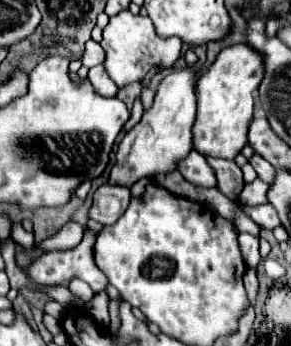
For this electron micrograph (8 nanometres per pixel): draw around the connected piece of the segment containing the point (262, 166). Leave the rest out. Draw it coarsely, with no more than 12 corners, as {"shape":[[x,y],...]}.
{"shape":[[259,154],[249,158],[257,176],[263,182],[271,182],[275,170]]}

